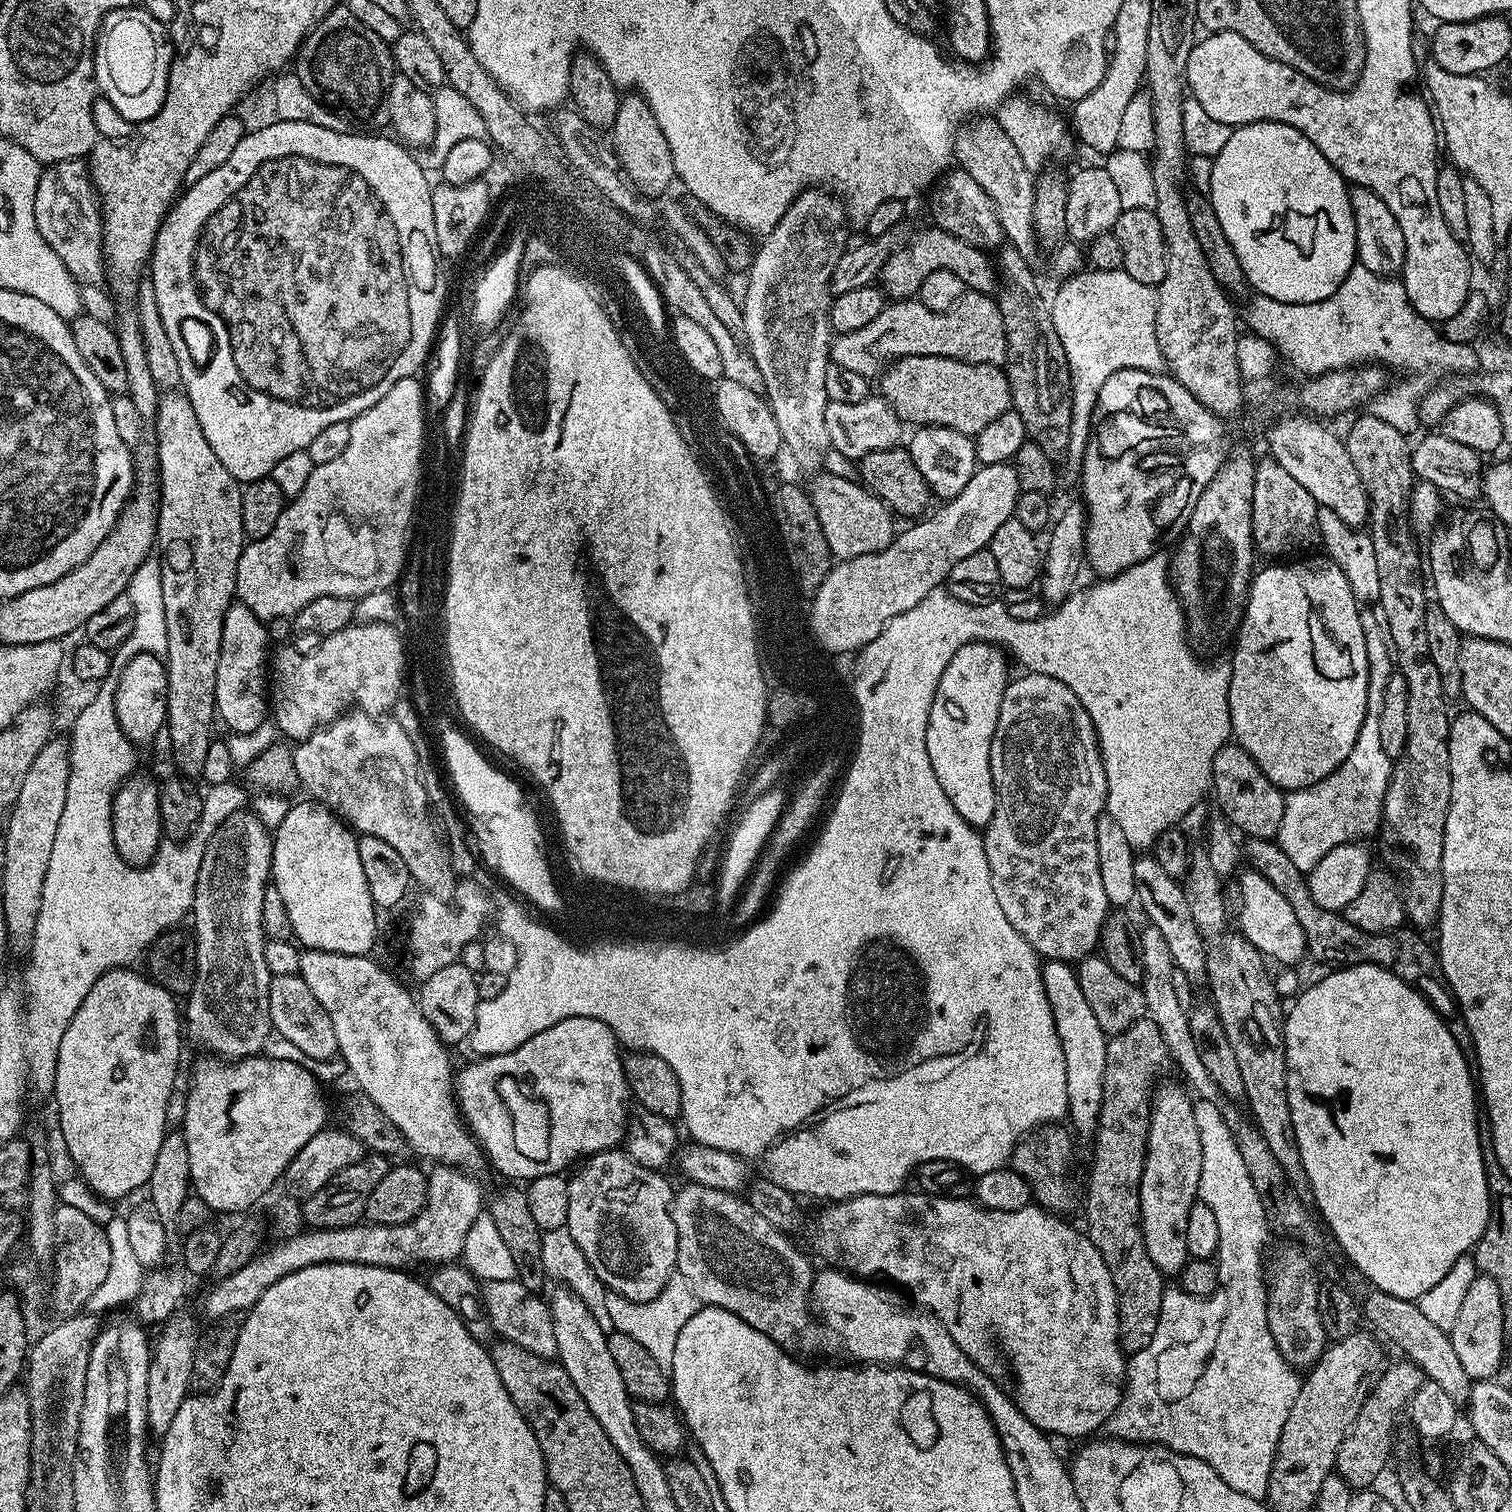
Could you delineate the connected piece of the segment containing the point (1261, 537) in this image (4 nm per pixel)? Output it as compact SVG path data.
M1271 454L1265 455L1265 460L1262 458L1256 460L1254 498L1252 499L1252 542L1261 557L1284 558L1287 557L1284 556L1287 552L1300 552L1303 548L1310 547L1315 540L1317 543L1316 512L1318 513L1318 505L1310 490L1305 490L1287 470L1282 470L1282 466Z

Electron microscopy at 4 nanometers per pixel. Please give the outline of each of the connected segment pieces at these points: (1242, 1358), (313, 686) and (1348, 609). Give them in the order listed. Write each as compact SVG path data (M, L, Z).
M1197 1099L1194 1103L1194 1118L1198 1118L1198 1138L1202 1138L1202 1168L1198 1200L1199 1203L1210 1206L1214 1218L1218 1222L1218 1250L1214 1257L1216 1265L1216 1288L1208 1296L1191 1296L1180 1291L1179 1287L1172 1286L1167 1289L1162 1298L1162 1310L1158 1314L1158 1330L1154 1330L1154 1338L1150 1338L1150 1346L1146 1350L1131 1353L1126 1364L1126 1383L1124 1396L1116 1413L1108 1419L1106 1432L1109 1437L1127 1442L1132 1446L1159 1446L1172 1454L1193 1456L1202 1464L1209 1464L1218 1474L1224 1488L1232 1488L1238 1494L1246 1494L1250 1498L1263 1501L1268 1494L1268 1479L1272 1463L1276 1457L1276 1447L1282 1434L1282 1426L1286 1426L1286 1418L1290 1415L1290 1406L1294 1406L1294 1398L1298 1398L1298 1390L1302 1383L1297 1369L1287 1364L1274 1346L1274 1338L1270 1334L1270 1326L1266 1318L1268 1305L1268 1285L1266 1283L1266 1256L1264 1260L1264 1243L1268 1240L1270 1223L1265 1215L1264 1201L1256 1192L1254 1182L1247 1173L1246 1165L1238 1152L1230 1130L1223 1121L1219 1110L1208 1101Z
M358 622L323 637L317 643L319 645L308 652L298 652L290 644L277 647L268 664L268 702L277 731L293 740L304 739L315 732L317 727L335 720L343 713L345 706L368 715L382 716L389 713L399 701L408 664L406 646L404 650L404 642L395 628L392 624Z
M1331 558L1324 560L1300 560L1297 564L1284 564L1288 562L1272 562L1269 568L1255 573L1249 585L1248 601L1244 604L1244 614L1240 617L1240 627L1234 633L1232 648L1232 664L1228 678L1228 705L1230 706L1230 722L1232 723L1232 736L1235 743L1254 758L1254 762L1270 778L1270 782L1281 790L1297 792L1299 788L1309 788L1322 778L1326 778L1354 750L1354 742L1358 742L1358 734L1364 729L1366 698L1368 697L1368 663L1366 662L1366 638L1362 634L1360 621L1361 605L1352 593L1350 582L1346 574L1342 574L1339 566Z

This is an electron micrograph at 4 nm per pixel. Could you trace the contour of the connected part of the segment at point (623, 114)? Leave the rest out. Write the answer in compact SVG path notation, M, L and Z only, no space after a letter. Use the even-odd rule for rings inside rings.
M628 94L621 99L610 135L612 135L613 142L616 143L614 153L619 167L633 189L639 190L645 197L648 197L654 195L655 192L662 191L671 180L674 180L670 146L666 142L650 106L639 94Z

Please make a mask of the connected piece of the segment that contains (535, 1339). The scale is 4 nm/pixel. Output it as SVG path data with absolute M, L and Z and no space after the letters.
M518 1279L494 1282L485 1280L480 1284L480 1299L484 1313L492 1331L497 1337L510 1340L530 1350L530 1354L538 1354L543 1360L551 1360L556 1356L558 1341L554 1339L554 1322L551 1307L543 1295L531 1292Z

